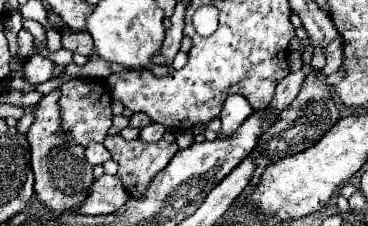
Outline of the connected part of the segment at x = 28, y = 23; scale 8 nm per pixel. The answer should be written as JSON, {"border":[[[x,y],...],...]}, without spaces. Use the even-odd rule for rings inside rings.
{"border":[[[24,19],[22,21],[22,25],[24,25],[24,29],[30,29],[30,33],[32,33],[32,37],[34,37],[34,43],[36,45],[46,45],[46,29],[38,23],[38,21],[32,21],[32,19]]]}

